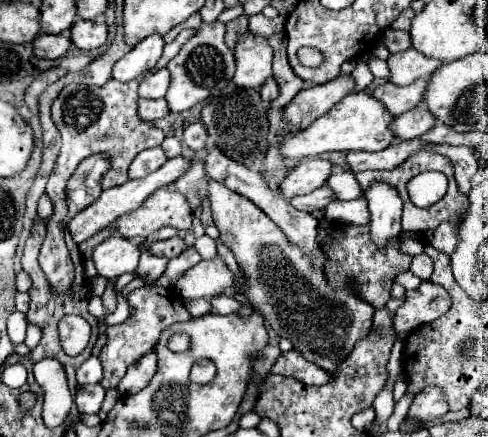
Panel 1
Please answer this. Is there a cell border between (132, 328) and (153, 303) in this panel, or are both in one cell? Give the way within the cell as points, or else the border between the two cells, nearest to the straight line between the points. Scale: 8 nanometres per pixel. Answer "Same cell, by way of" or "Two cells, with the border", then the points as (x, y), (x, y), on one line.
Same cell, by way of (147, 319)

